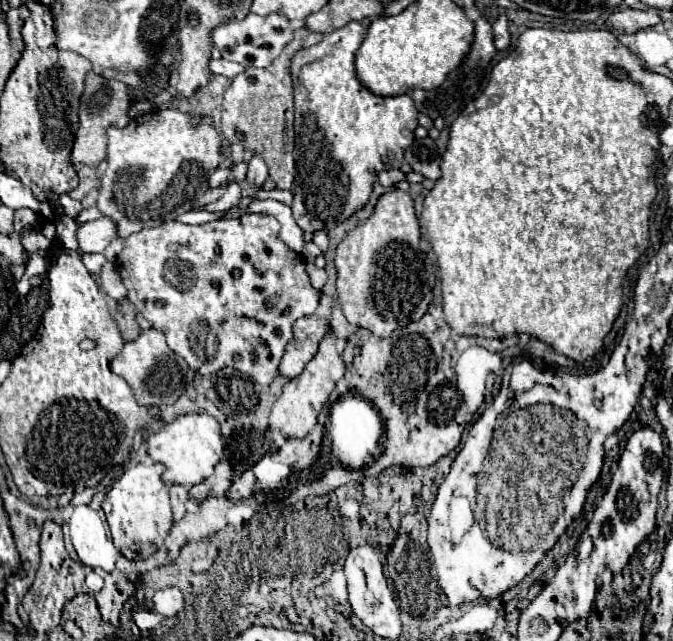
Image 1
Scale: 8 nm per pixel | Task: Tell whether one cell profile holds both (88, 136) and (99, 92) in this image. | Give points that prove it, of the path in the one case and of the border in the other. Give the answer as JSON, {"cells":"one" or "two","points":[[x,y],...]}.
{"cells":"one","points":[[95,116]]}

